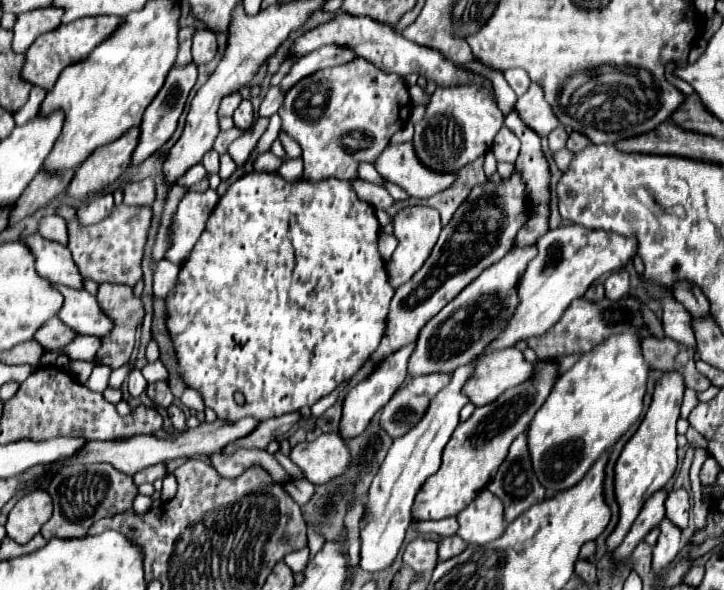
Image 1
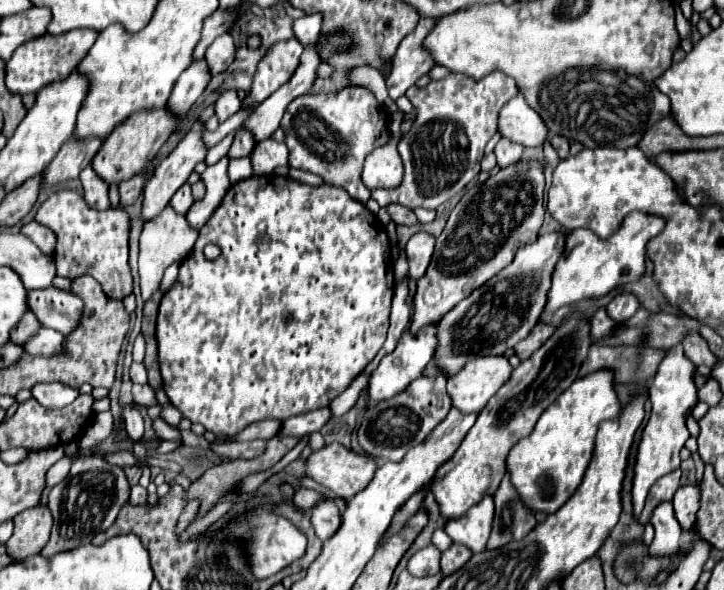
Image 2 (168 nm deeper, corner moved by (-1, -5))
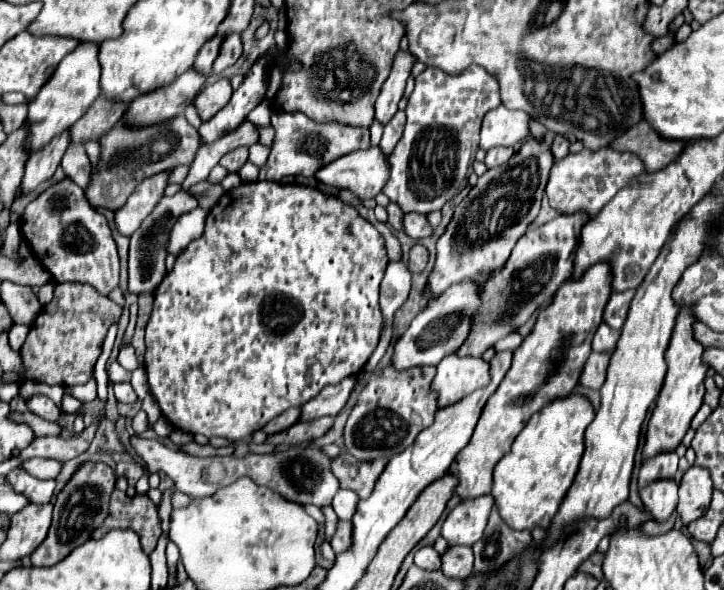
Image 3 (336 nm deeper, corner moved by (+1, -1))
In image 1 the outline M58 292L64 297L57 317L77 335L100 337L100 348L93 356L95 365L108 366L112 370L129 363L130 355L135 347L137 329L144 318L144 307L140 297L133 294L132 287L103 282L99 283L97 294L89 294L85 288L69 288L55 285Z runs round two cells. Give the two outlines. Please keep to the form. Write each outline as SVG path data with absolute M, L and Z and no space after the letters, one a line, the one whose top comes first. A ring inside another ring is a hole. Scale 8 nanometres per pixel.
M103 282L98 285L95 298L101 311L112 321L113 327L107 334L100 337L101 346L97 349L96 356L93 356L95 365L102 364L112 370L116 370L116 368L118 369L120 366L129 363L130 355L133 354L136 344L135 340L138 338L137 329L145 316L140 297L137 298L132 290L132 287L123 284Z
M55 285L64 297L57 317L77 335L101 337L113 327L112 321L105 316L95 298L85 288L69 288Z

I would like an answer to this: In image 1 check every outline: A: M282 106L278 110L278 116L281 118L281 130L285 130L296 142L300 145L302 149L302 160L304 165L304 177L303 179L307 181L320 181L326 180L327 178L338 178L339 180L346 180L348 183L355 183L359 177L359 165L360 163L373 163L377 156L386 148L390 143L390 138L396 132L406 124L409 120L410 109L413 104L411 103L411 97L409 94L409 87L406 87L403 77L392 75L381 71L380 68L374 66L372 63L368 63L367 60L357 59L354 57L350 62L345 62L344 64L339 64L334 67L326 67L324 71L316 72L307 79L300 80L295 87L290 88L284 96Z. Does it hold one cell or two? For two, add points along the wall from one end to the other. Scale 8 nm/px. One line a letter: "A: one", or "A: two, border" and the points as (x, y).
A: one

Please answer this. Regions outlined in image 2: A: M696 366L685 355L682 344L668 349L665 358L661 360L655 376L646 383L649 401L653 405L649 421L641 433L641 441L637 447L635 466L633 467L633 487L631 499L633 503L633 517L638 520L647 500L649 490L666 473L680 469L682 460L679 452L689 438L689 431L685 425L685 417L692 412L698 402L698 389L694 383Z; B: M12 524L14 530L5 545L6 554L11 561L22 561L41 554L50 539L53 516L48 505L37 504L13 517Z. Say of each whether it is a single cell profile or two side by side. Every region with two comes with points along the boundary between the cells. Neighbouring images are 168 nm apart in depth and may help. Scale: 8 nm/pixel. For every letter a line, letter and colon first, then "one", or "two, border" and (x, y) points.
A: one
B: one

